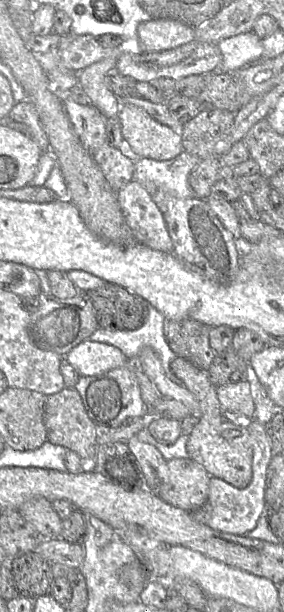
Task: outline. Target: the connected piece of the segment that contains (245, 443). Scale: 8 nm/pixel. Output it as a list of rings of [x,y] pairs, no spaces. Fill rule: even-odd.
[[[181,357],[172,361],[171,370],[200,403],[199,422],[187,443],[189,457],[204,467],[211,477],[220,478],[236,488],[246,488],[252,479],[253,461],[253,447],[246,422],[225,413],[218,401],[216,387],[206,371]]]

